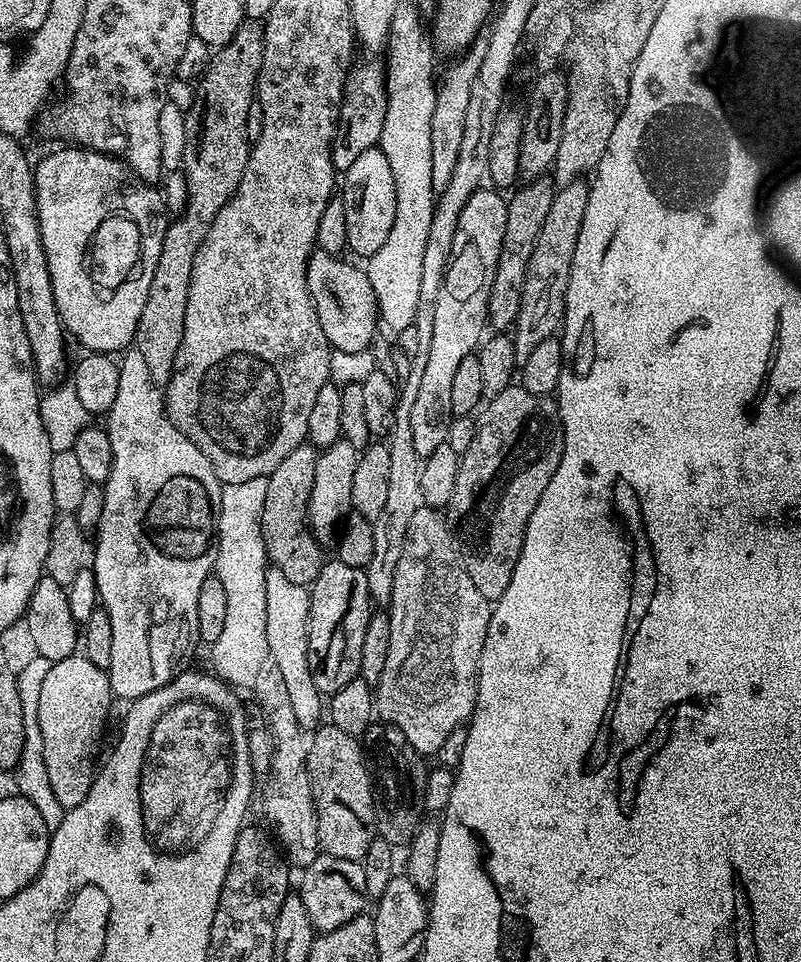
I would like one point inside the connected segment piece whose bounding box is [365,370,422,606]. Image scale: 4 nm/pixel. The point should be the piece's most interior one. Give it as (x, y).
(403, 492)

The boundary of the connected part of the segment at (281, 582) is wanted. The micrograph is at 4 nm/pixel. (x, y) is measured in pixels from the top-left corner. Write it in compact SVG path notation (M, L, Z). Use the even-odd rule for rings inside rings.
M269 570L266 574L266 642L270 660L277 664L287 693L290 694L291 709L304 728L315 729L321 723L322 693L310 678L308 661L308 623L310 622L311 591L298 582L290 582L286 574Z

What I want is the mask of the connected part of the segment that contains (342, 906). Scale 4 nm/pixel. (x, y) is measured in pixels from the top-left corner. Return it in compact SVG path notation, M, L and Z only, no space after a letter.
M320 854L303 869L302 874L304 877L300 880L298 895L302 898L302 906L306 906L306 914L317 933L338 930L365 911L364 900L366 901L368 891L361 861Z

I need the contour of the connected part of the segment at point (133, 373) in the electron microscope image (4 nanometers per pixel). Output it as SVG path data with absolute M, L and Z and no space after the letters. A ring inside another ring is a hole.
M128 350L119 365L118 398L114 398L114 406L106 413L112 469L102 484L104 505L102 518L94 529L90 567L96 575L99 603L114 630L110 666L106 670L112 695L131 702L169 683L192 643L197 643L198 590L214 568L214 504L208 501L208 487L215 485L217 479L206 454L169 422L161 389L152 381L146 358L138 351Z

